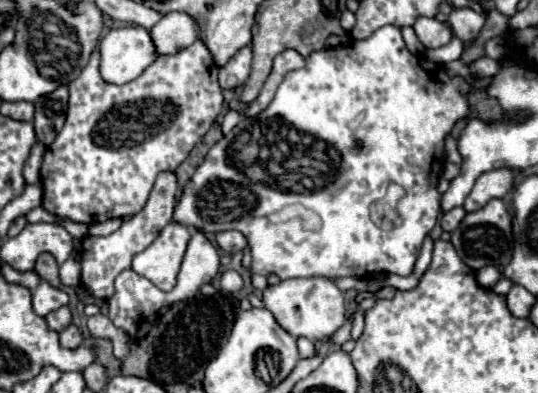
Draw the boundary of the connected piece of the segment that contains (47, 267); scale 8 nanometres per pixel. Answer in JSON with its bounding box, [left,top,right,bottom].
[36,252,60,288]

